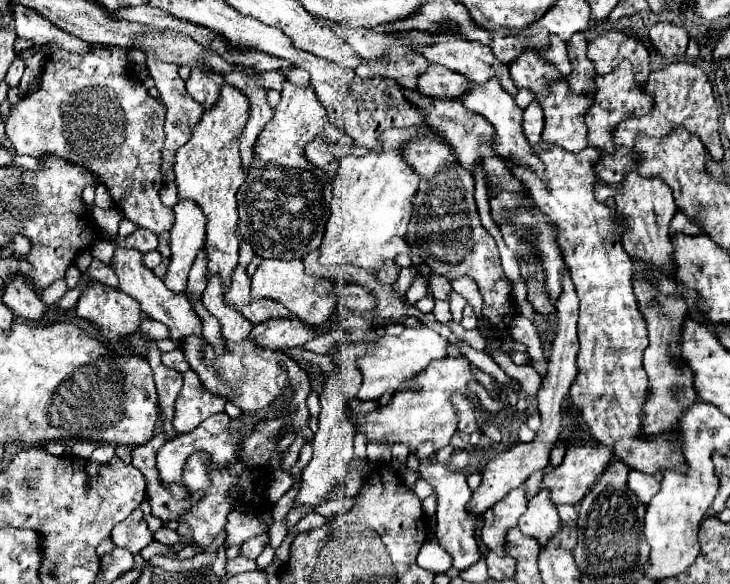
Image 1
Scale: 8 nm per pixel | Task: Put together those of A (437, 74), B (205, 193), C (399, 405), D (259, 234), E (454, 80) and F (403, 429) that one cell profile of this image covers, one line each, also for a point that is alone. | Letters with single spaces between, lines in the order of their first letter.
A E
B
C F
D

